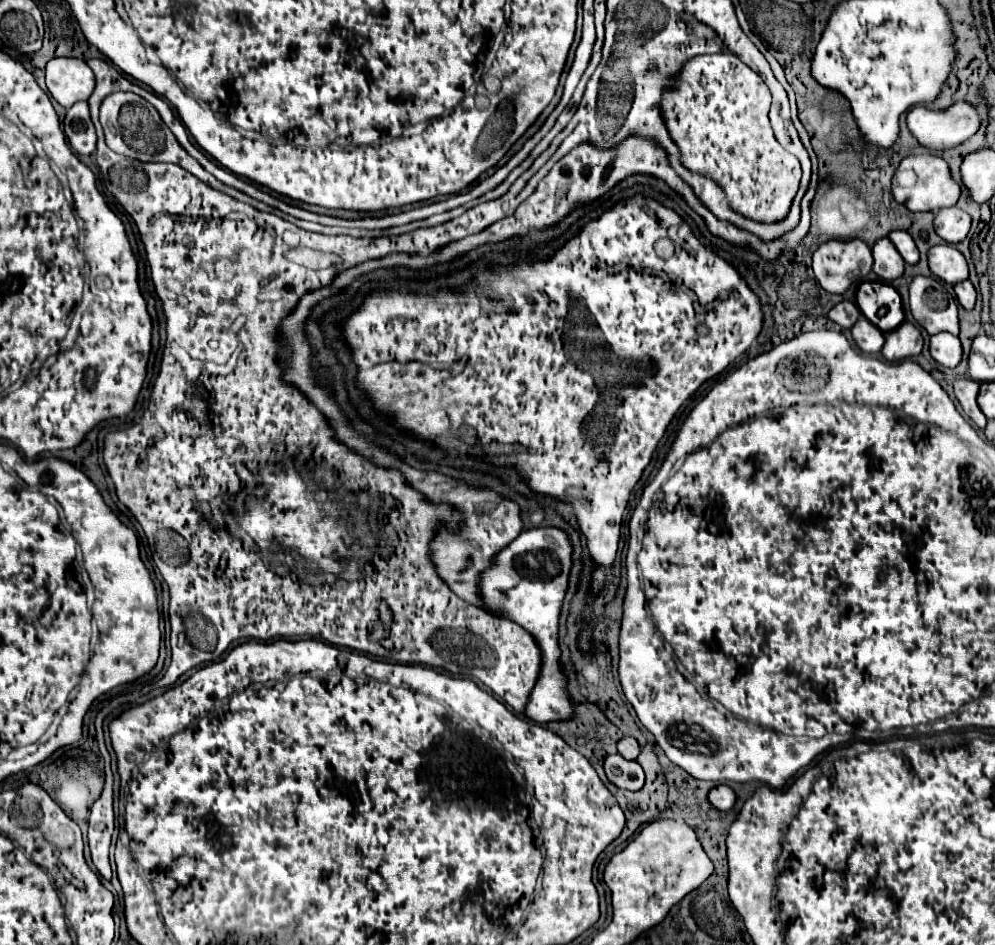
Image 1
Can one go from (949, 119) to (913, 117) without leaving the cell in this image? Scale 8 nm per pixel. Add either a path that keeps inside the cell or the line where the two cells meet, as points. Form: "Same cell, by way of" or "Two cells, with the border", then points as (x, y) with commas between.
Same cell, by way of (931, 120)

